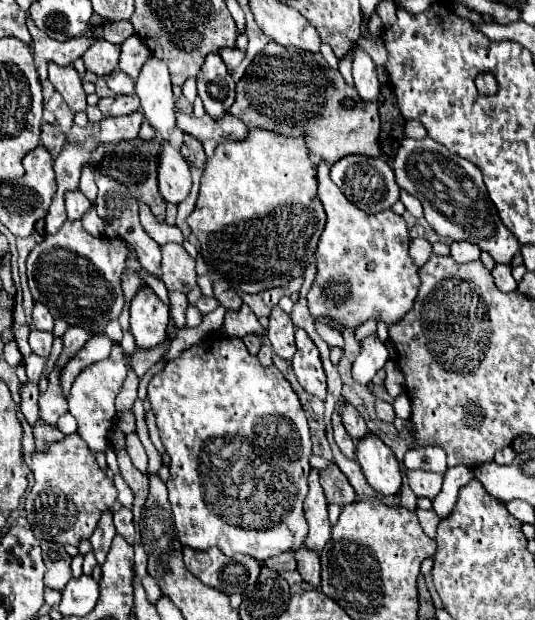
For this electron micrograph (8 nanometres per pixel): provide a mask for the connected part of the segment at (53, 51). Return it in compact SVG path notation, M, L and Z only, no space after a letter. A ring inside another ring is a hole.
M28 20L28 28L32 32L32 38L34 38L34 52L42 54L48 62L56 62L60 66L68 66L72 64L76 58L80 58L88 48L90 44L96 40L94 34L88 30L84 32L80 38L72 38L72 40L66 40L66 42L58 42L58 40L52 40L50 36L46 36L42 30L38 30L32 20Z

